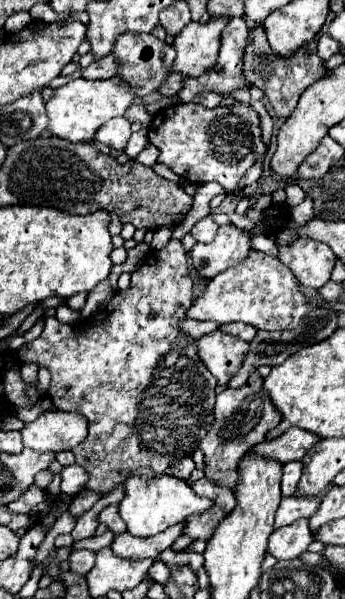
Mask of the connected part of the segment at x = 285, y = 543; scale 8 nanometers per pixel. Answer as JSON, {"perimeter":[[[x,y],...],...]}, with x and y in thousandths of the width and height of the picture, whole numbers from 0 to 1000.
{"perimeter":[[[875,865],[841,878],[800,881],[777,902],[777,922],[800,935],[852,935],[893,918],[904,902],[910,895],[893,881],[893,868]]]}

